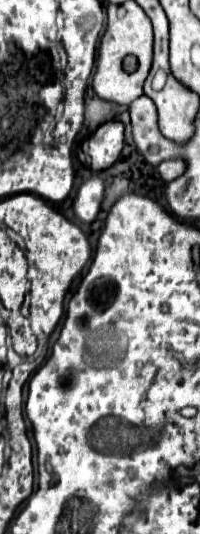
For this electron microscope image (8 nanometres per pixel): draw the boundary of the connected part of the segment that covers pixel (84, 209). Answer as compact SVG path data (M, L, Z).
M92 172L92 176L86 182L82 182L82 186L78 188L78 194L72 204L74 214L82 222L90 224L96 218L96 214L100 212L102 196L104 196L104 182L96 172Z

